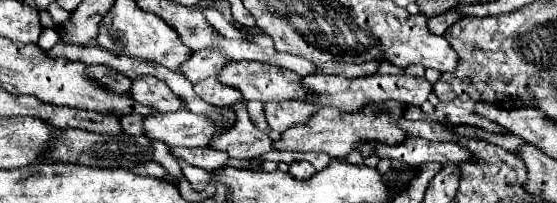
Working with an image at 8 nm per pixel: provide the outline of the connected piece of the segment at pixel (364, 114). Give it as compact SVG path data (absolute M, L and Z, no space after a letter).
M373 102L359 110L347 112L339 110L335 106L321 108L315 112L315 118L307 122L307 126L293 126L287 130L281 140L275 142L277 150L289 150L289 152L325 152L333 158L343 158L353 152L353 148L361 142L381 142L389 146L397 146L407 138L407 132L397 126L397 120L403 118L403 110L407 104L403 102Z

